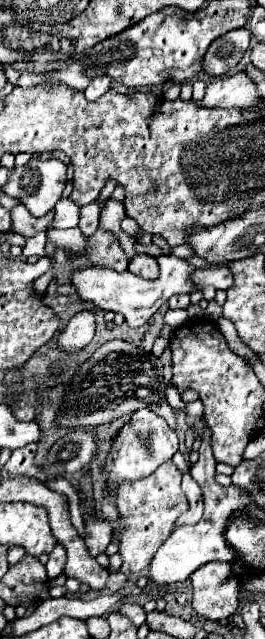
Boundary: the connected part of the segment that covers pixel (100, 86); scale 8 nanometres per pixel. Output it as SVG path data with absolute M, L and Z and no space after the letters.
M98 76L98 78L94 78L90 82L90 86L84 90L86 100L98 100L110 88L110 82L112 82L110 76Z

